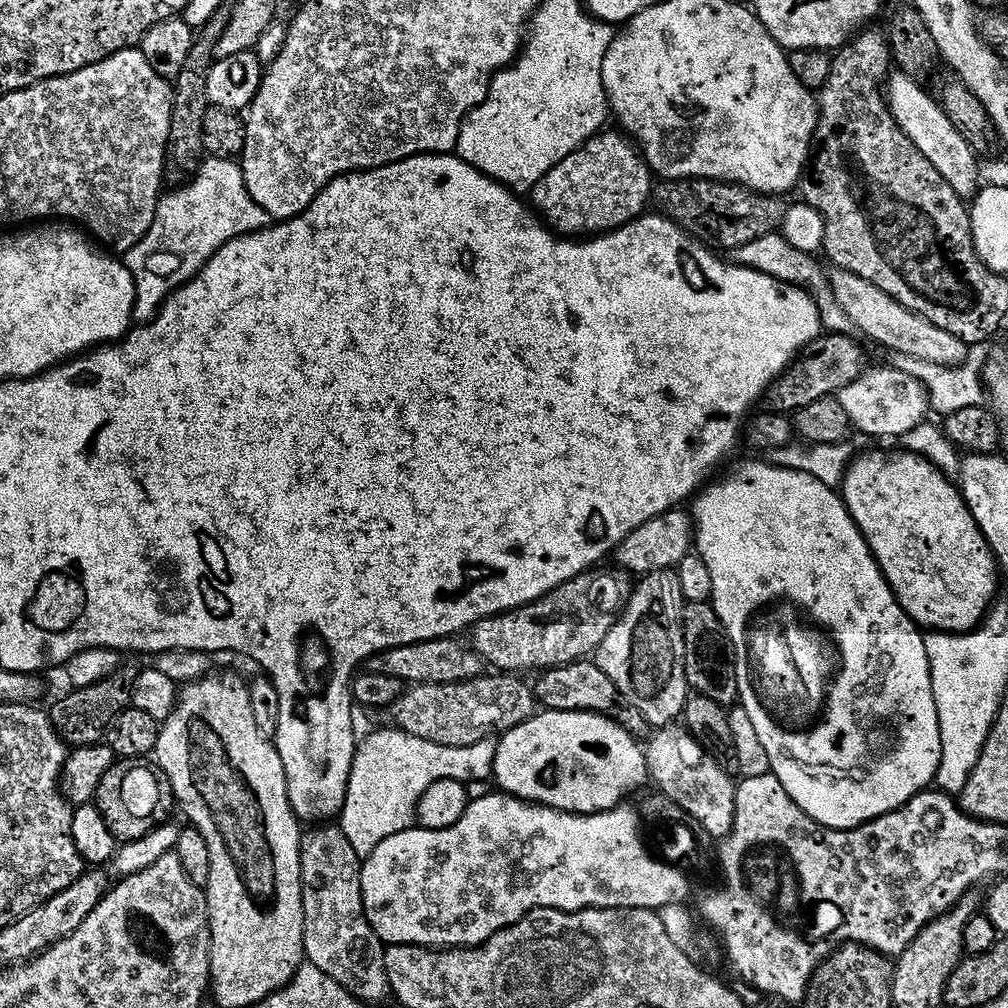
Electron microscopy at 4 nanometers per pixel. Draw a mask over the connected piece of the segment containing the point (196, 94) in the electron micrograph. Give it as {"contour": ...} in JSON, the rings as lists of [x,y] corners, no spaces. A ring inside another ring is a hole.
{"contour":[[[221,6],[211,18],[198,30],[198,39],[193,43],[192,52],[186,54],[182,70],[174,78],[172,105],[170,106],[170,130],[168,146],[164,153],[164,174],[172,182],[180,182],[191,177],[200,167],[200,161],[206,153],[202,142],[202,114],[210,107],[206,94],[206,74],[210,70],[213,57],[213,45],[222,34],[228,22],[229,9]],[[184,176],[184,177],[183,177]]]}

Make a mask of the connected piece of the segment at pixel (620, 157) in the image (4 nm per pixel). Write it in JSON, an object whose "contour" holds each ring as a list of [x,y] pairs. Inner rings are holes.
{"contour":[[[601,130],[558,166],[550,166],[530,189],[530,204],[547,227],[565,238],[587,238],[621,228],[649,207],[654,173],[623,131]]]}

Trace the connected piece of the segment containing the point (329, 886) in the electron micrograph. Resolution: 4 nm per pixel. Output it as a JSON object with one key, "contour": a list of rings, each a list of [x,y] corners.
{"contour":[[[312,826],[300,837],[300,885],[304,915],[304,959],[369,1005],[389,999],[384,965],[385,943],[374,934],[364,913],[360,865],[362,857],[350,846],[339,826]]]}

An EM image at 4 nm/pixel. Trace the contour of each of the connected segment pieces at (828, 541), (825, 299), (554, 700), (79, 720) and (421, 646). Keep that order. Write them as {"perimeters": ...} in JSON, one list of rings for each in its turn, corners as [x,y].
{"perimeters":[[[[767,459],[766,461],[744,460],[729,476],[715,480],[705,483],[695,493],[694,499],[691,501],[693,504],[692,508],[690,507],[690,515],[694,525],[694,548],[696,552],[700,551],[700,560],[704,563],[705,570],[708,571],[708,584],[712,587],[710,603],[720,619],[720,625],[724,628],[731,647],[738,650],[741,639],[747,635],[750,628],[747,616],[755,604],[765,604],[773,601],[775,597],[784,595],[794,600],[800,600],[800,604],[804,604],[806,608],[812,608],[812,612],[816,612],[816,617],[819,620],[824,620],[824,629],[836,649],[840,651],[842,670],[833,676],[829,683],[822,705],[822,715],[807,730],[793,730],[791,727],[784,727],[778,722],[774,722],[764,713],[764,707],[759,705],[758,698],[748,686],[750,682],[745,680],[741,674],[737,675],[736,681],[740,691],[738,704],[745,708],[747,717],[750,718],[751,725],[754,726],[755,733],[758,734],[758,739],[762,742],[763,749],[766,750],[772,775],[778,778],[778,782],[782,782],[786,794],[790,794],[790,798],[794,798],[796,805],[806,815],[817,820],[819,824],[825,824],[828,828],[856,828],[866,820],[873,820],[875,816],[900,808],[910,797],[916,795],[917,792],[925,791],[935,781],[942,750],[942,742],[938,734],[938,710],[934,706],[934,694],[930,686],[930,666],[926,658],[926,646],[921,629],[913,624],[911,618],[901,610],[900,603],[896,601],[892,587],[884,581],[884,576],[880,573],[880,568],[876,565],[876,559],[873,558],[863,534],[852,521],[852,516],[848,513],[843,499],[831,487],[824,485],[818,478],[812,477],[806,472],[780,467]]],[[[779,231],[764,234],[761,238],[754,238],[751,242],[731,249],[730,258],[740,267],[756,269],[760,273],[766,273],[767,276],[778,278],[785,284],[793,284],[809,290],[816,302],[816,308],[819,310],[820,323],[827,331],[847,333],[851,331],[852,325],[846,318],[845,312],[837,306],[825,269],[820,268],[811,253],[802,252],[794,246],[790,246]]],[[[591,659],[546,668],[537,676],[540,677],[534,681],[531,689],[541,709],[554,712],[597,712],[615,724],[620,724],[627,732],[641,734],[649,731],[650,725],[638,706],[634,706],[634,702],[630,702],[630,698],[626,698],[626,694],[622,694],[622,690],[618,690],[618,686],[614,686],[614,682],[610,682],[608,675],[602,674],[600,667]]],[[[128,654],[121,663],[105,678],[89,687],[77,689],[70,695],[60,699],[49,709],[56,731],[71,747],[80,747],[99,743],[117,715],[131,703],[131,686],[137,681],[138,674],[144,667],[143,657],[138,654]]],[[[443,636],[373,652],[366,661],[366,668],[369,672],[390,674],[390,678],[398,678],[409,685],[416,685],[462,682],[464,679],[472,679],[481,675],[486,665],[484,659],[472,649],[471,643],[464,641],[463,644],[456,636]]]]}

